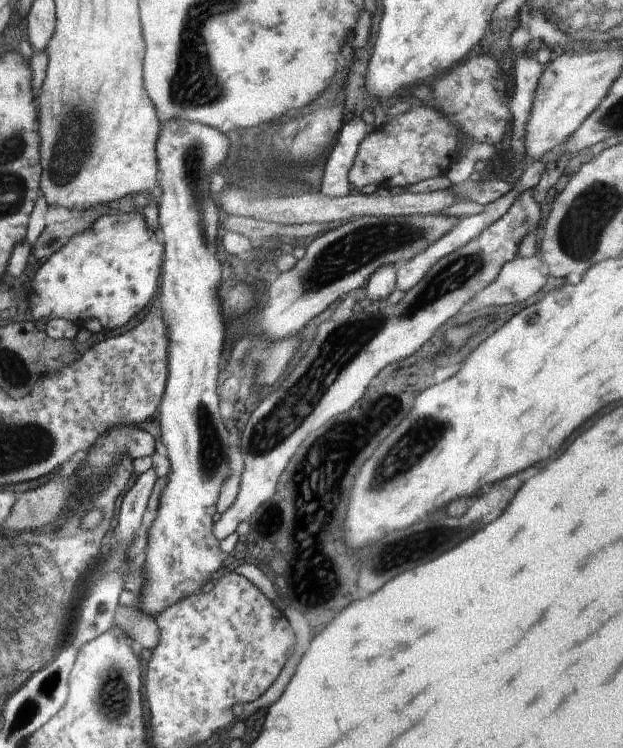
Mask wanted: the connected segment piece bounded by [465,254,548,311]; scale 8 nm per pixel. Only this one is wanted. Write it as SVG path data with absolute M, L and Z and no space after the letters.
M538 254L530 258L516 256L503 264L498 278L490 286L472 296L465 310L524 302L546 285L547 276L544 262Z

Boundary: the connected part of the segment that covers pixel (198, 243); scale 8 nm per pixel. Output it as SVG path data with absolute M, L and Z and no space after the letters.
M168 120L166 124L161 124L160 134L158 134L158 140L156 140L156 162L158 165L158 171L161 173L161 179L159 181L160 191L162 191L160 197L157 198L158 205L158 233L163 243L163 263L161 268L160 286L156 300L160 300L160 308L162 308L162 316L164 316L164 324L168 328L168 380L166 388L159 406L160 416L160 436L163 440L163 444L168 452L168 460L170 462L170 471L168 473L168 483L162 491L161 498L158 505L158 511L152 526L148 528L148 546L146 546L146 560L139 568L144 576L144 588L140 588L140 594L138 594L139 602L134 608L140 610L142 614L148 614L152 618L160 616L162 610L166 610L172 604L181 601L183 598L196 594L210 579L213 579L218 573L221 573L222 564L228 554L220 549L220 540L217 539L212 532L214 526L214 513L217 512L217 500L224 486L224 482L228 480L231 475L230 464L230 449L228 443L228 430L223 424L220 417L219 402L220 396L218 393L220 377L222 371L220 370L220 358L222 358L222 346L224 346L224 318L222 318L222 306L220 306L220 298L218 298L218 286L222 282L222 268L221 263L216 260L216 250L220 245L218 239L218 227L220 219L220 208L216 205L215 192L210 186L210 180L208 176L220 168L226 160L226 152L228 152L228 137L226 133L222 133L208 124L198 124L196 122L188 122L188 120Z

